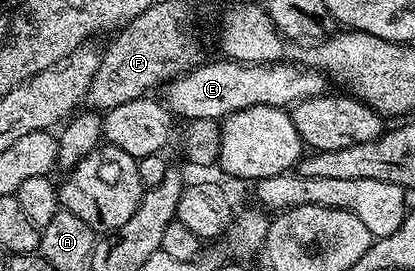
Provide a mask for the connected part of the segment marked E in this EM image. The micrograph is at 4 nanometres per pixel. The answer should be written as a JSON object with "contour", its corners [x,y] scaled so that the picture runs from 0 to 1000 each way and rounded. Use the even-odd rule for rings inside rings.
{"contour":[[[545,214],[530,225],[530,236],[484,232],[424,295],[407,299],[398,314],[402,402],[424,432],[441,428],[443,446],[528,450],[537,432],[600,391],[653,391],[692,406],[730,369],[781,351],[790,336],[781,269],[749,244],[718,251],[711,236],[692,236],[694,229],[581,236],[571,221]]]}

